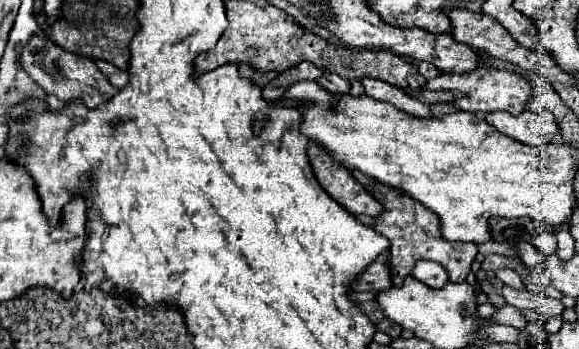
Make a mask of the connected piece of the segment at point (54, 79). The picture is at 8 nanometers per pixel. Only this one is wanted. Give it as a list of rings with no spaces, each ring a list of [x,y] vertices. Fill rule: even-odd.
[[[33,36],[31,42],[23,48],[21,54],[21,66],[23,70],[47,92],[57,96],[61,102],[71,102],[71,100],[81,100],[87,108],[97,108],[113,98],[119,90],[99,72],[95,62],[89,58],[79,58],[77,54],[65,52],[59,48],[55,42],[49,38],[39,38]]]

